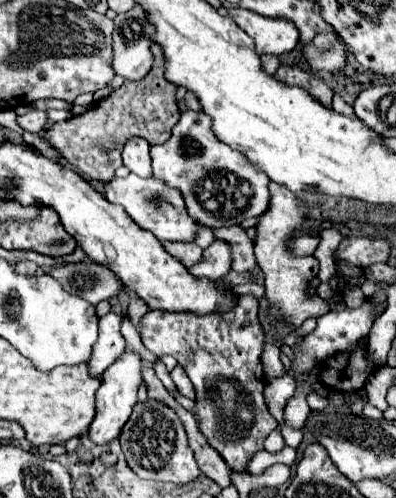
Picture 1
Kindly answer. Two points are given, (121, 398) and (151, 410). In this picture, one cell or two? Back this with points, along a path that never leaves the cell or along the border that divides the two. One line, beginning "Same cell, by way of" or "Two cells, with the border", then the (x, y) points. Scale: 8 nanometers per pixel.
Two cells, with the border (118, 440), (119, 435), (121, 434), (123, 427), (125, 426), (125, 423), (129, 420), (129, 417), (131, 416), (133, 407), (138, 402)

